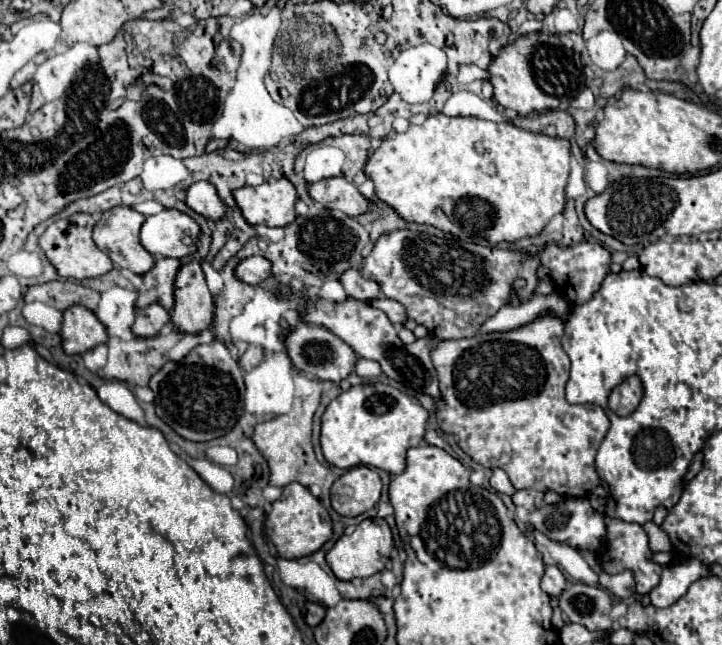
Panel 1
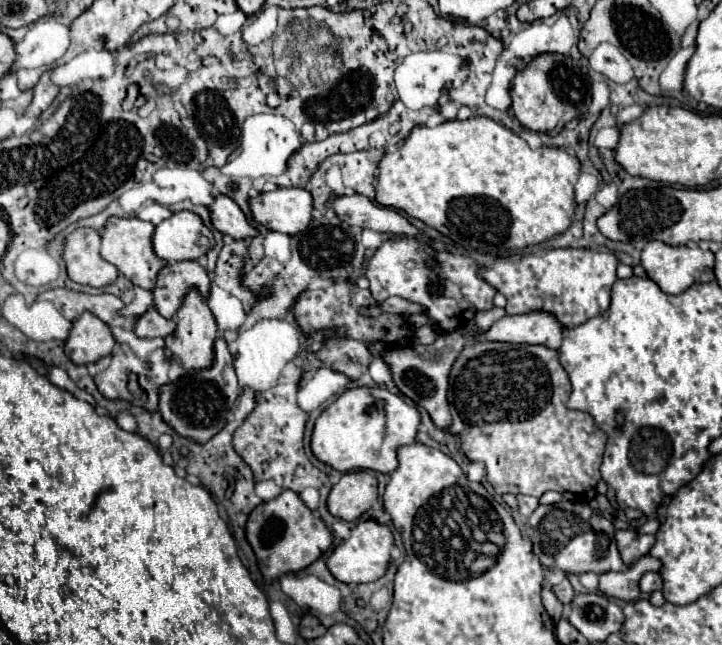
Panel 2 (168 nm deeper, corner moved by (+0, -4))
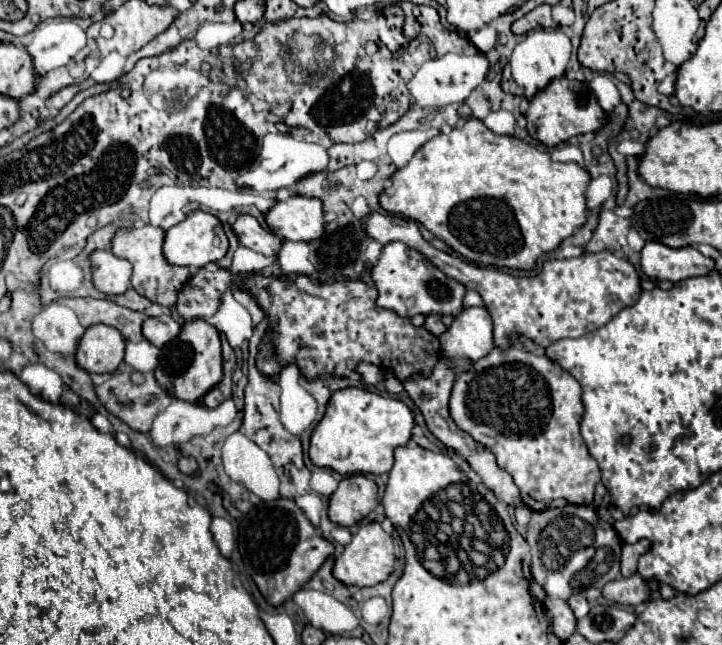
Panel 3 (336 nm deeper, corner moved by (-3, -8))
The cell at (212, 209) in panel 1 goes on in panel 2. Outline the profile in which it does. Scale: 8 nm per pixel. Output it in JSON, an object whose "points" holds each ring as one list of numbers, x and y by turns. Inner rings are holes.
{"points":[[215,196,213,204,209,206,211,222,221,234,229,234,231,238,251,238,257,236,257,230,249,226,241,208,229,196]]}

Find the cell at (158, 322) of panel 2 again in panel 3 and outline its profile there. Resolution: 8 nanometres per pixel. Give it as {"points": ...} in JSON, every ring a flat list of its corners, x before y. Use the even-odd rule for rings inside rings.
{"points":[[156,316,148,318,142,326,142,334,146,340,150,340,154,346,162,348,170,340,174,340,180,334,182,326,172,316]]}

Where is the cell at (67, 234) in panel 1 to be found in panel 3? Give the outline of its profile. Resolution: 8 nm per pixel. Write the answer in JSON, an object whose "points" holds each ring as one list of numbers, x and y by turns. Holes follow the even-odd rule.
{"points":[[98,250,92,256,94,286,108,296,116,296,130,288,132,264,128,260,116,258,110,250]]}

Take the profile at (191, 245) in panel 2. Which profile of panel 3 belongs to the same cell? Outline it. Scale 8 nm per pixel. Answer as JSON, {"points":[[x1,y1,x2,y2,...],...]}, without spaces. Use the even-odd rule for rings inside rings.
{"points":[[196,210,192,214,188,214,188,218,184,222,172,226,166,232,166,240,164,240,166,260,176,266,186,266,192,272,198,272,200,268,204,268,210,262,218,262,220,258,226,256,226,252,228,252,228,238,224,234,220,220,214,214]]}

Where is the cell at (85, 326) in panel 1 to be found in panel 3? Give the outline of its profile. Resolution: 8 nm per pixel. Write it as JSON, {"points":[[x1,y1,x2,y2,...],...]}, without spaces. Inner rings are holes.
{"points":[[106,324,90,326,78,344,78,366,90,374,112,374,124,360,124,346,126,340,116,328]]}

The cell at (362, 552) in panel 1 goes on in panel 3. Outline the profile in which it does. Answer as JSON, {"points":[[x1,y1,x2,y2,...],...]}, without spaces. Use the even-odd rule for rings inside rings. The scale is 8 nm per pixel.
{"points":[[370,522,356,530,356,534,352,536,352,542,336,558,332,574,336,580,344,582,346,586,354,584,358,588,371,587,388,580,388,576,394,572,394,562,396,562,396,556,394,556,392,536,386,534,378,522]]}

